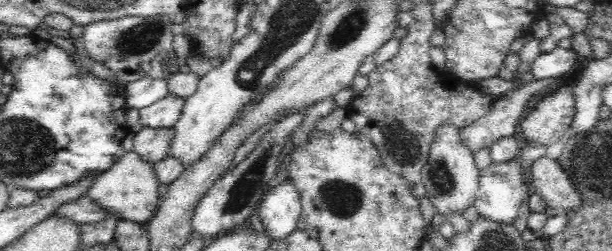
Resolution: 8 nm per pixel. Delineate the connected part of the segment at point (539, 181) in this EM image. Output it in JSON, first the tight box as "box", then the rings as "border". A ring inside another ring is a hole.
{"box":[530,155,582,212],"border":[[[542,155],[530,167],[533,179],[532,193],[540,196],[547,207],[555,212],[578,209],[582,196],[572,186],[570,178],[562,171],[557,160]]]}

